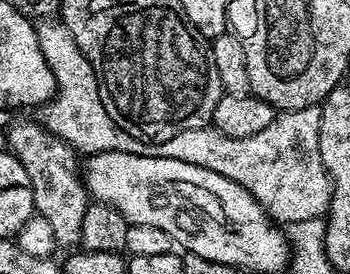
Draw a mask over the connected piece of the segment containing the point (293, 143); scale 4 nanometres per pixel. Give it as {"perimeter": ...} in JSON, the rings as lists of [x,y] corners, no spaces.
{"perimeter":[[[40,17],[35,20],[34,26],[42,57],[46,65],[50,65],[50,73],[54,73],[56,82],[56,94],[43,104],[42,122],[47,131],[75,147],[77,152],[85,156],[117,151],[170,157],[174,161],[186,161],[190,165],[222,173],[222,177],[245,187],[261,209],[280,225],[318,219],[327,212],[332,200],[332,178],[322,165],[322,153],[318,145],[319,106],[277,114],[276,119],[270,121],[266,129],[262,129],[262,133],[241,139],[231,139],[209,125],[186,129],[186,133],[177,133],[170,137],[170,141],[147,143],[138,137],[130,137],[130,133],[126,133],[126,129],[118,126],[110,113],[106,113],[94,69],[70,37],[70,29],[66,29],[63,21]]]}

